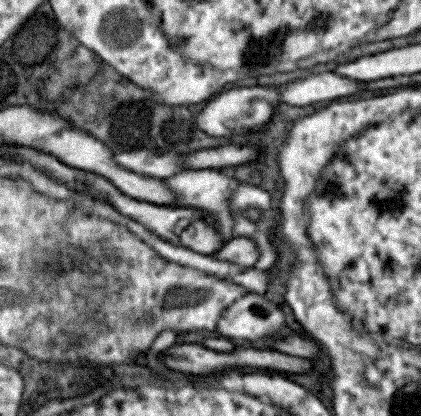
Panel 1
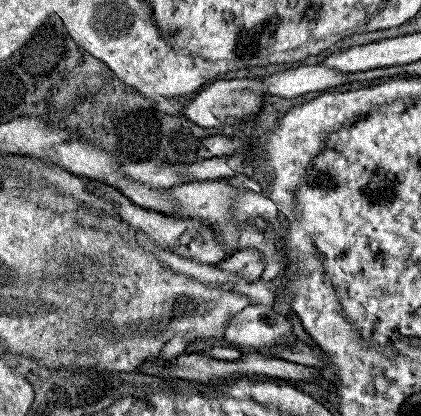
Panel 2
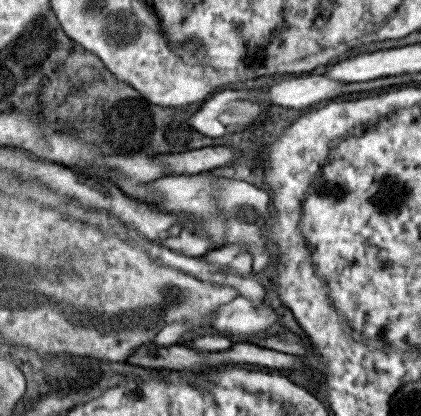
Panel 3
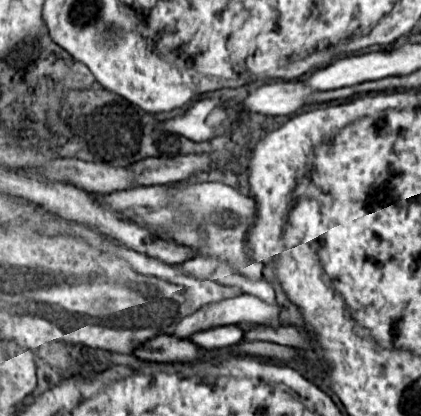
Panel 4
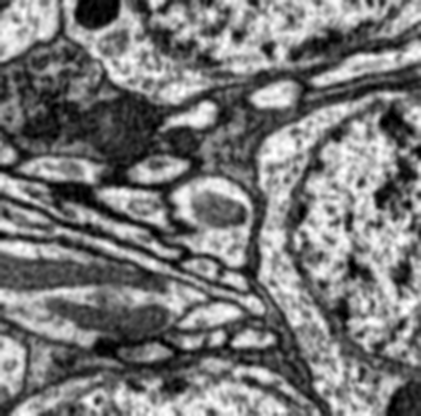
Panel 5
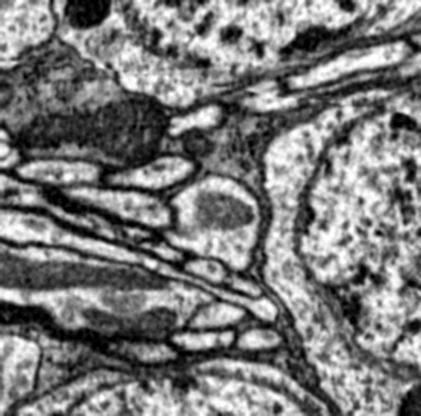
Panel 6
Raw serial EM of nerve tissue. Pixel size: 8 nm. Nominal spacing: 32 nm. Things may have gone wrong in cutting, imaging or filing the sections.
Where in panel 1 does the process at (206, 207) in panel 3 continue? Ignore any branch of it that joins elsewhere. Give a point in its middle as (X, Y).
(209, 189)

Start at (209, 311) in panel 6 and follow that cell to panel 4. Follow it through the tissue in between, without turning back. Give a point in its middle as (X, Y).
(245, 308)

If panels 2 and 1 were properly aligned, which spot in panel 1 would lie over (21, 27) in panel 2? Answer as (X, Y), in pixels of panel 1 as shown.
(12, 18)

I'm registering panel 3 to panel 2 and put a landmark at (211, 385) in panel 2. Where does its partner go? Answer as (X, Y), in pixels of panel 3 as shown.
(202, 376)

